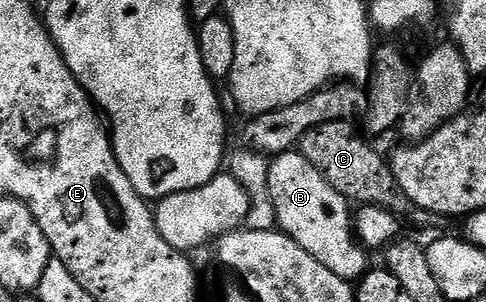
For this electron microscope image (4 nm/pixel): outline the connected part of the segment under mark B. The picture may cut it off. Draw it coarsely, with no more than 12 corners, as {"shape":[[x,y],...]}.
{"shape":[[299,150],[267,165],[279,231],[349,282],[350,201]]}

